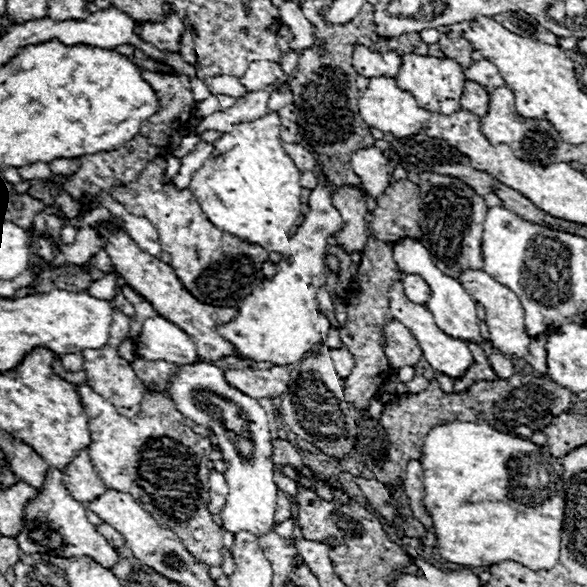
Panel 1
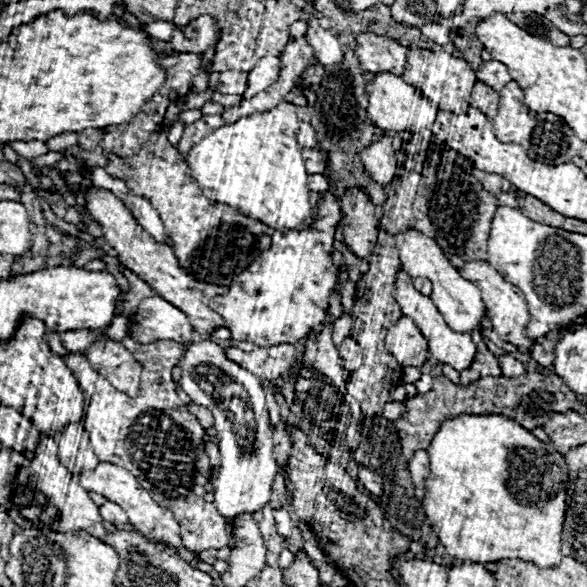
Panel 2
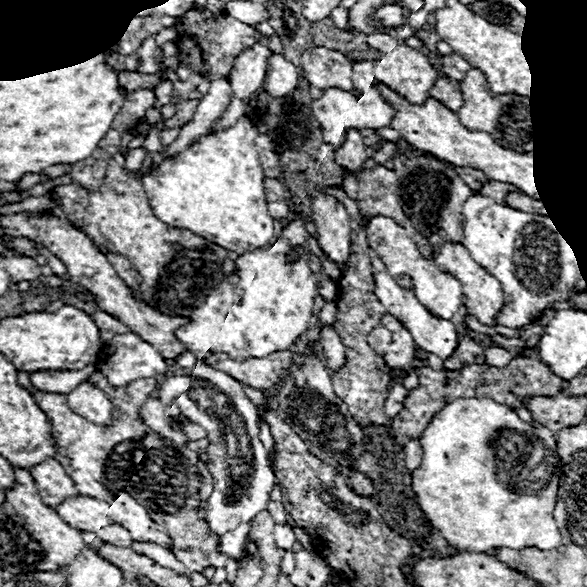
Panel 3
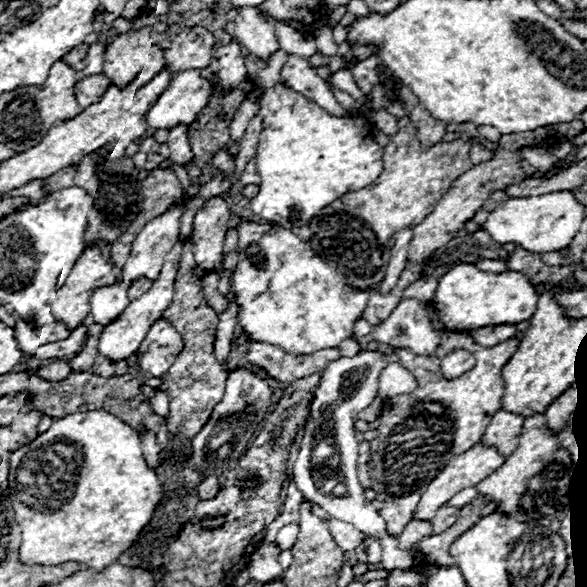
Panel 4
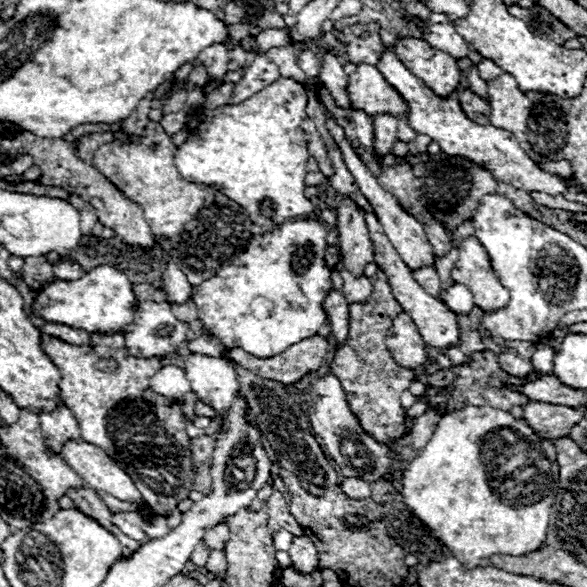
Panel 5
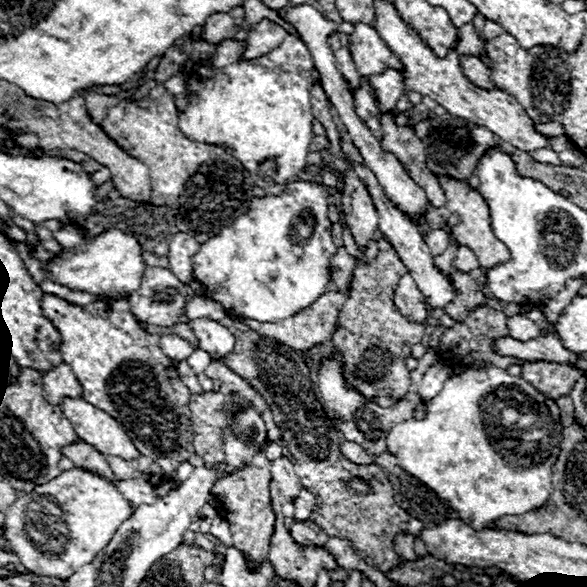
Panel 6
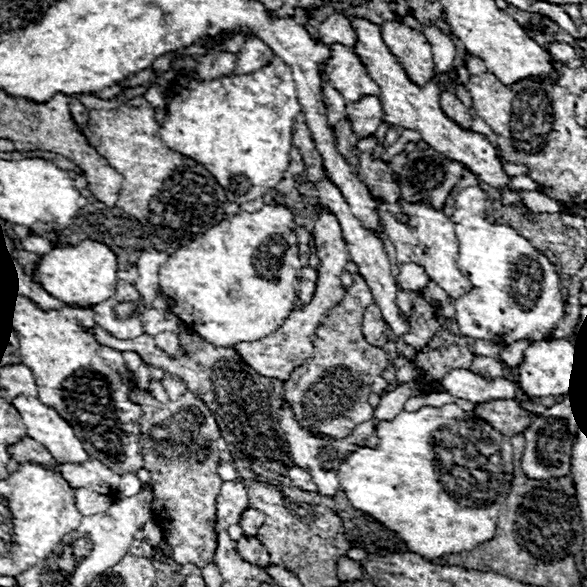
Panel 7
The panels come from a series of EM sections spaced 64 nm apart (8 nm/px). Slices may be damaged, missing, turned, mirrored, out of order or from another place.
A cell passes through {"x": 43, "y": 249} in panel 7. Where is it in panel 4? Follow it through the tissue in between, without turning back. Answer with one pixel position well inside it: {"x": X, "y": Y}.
{"x": 492, "y": 266}

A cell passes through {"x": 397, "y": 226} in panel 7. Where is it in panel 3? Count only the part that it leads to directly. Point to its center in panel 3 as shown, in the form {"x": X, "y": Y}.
{"x": 482, "y": 294}

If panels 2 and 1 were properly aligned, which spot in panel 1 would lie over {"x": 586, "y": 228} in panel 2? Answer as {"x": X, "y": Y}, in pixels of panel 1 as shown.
{"x": 576, "y": 228}

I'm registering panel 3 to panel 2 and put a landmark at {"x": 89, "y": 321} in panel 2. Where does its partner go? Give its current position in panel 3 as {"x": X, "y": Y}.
{"x": 63, "y": 361}

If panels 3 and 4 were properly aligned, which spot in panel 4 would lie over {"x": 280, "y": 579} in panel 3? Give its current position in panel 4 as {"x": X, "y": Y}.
{"x": 294, "y": 572}

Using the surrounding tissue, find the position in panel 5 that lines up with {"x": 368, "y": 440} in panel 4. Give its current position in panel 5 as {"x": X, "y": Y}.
{"x": 200, "y": 440}

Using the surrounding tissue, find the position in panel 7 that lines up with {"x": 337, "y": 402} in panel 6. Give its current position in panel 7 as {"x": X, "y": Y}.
{"x": 294, "y": 427}

